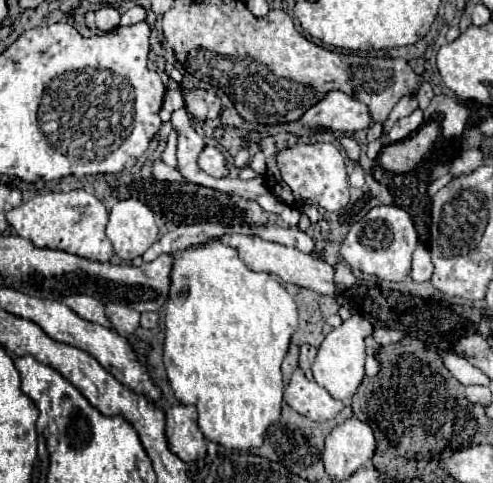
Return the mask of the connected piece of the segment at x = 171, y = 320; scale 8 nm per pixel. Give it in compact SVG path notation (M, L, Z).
M206 240L196 250L174 254L166 302L164 366L176 398L196 406L200 430L208 440L234 450L252 450L262 444L264 432L280 416L284 392L280 364L296 328L298 310L292 296L272 274L248 270L232 246Z

